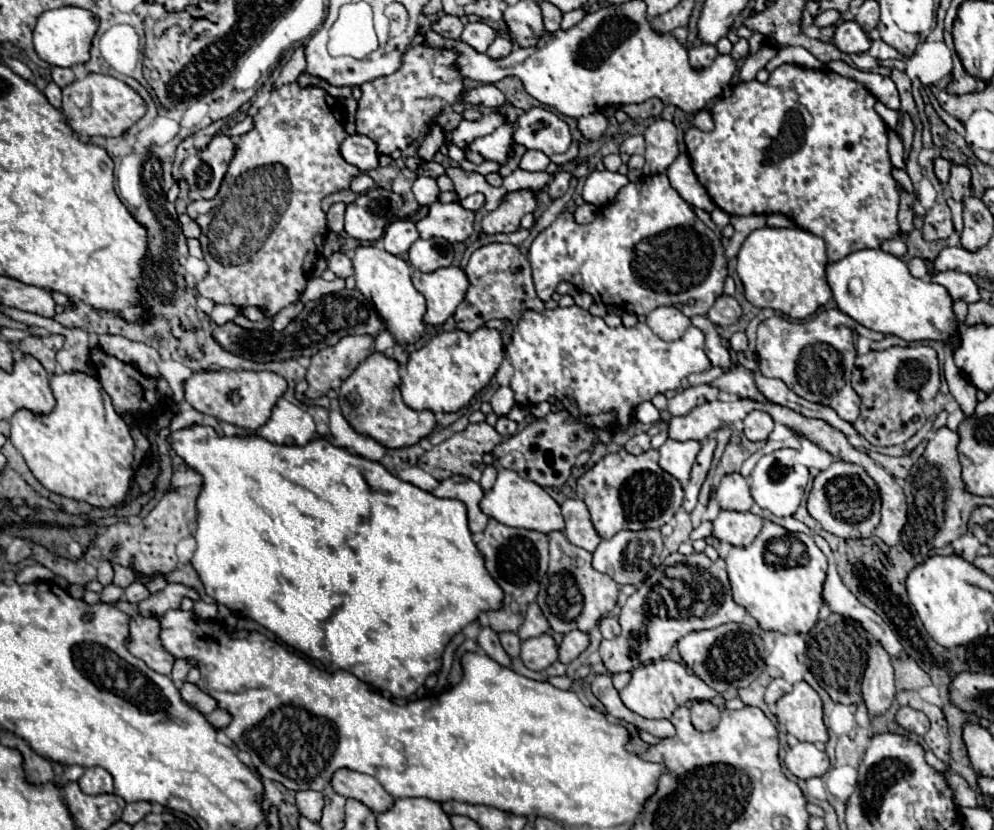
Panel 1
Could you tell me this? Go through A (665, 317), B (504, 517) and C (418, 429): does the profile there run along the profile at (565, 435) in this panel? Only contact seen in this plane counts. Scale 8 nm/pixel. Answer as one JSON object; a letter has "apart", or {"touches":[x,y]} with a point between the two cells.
{"A":"apart","B":{"touches":[523,477]},"C":"apart"}

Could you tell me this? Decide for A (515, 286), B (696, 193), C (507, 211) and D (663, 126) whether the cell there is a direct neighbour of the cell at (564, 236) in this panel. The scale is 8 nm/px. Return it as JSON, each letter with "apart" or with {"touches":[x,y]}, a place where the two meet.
{"A":{"touches":[532,280]},"B":{"touches":[678,191]},"C":"apart","D":{"touches":[654,174]}}

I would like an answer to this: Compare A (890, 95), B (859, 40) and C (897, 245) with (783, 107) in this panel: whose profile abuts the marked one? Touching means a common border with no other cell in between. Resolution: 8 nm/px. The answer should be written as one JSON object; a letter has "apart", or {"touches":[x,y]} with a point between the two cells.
{"A":{"touches":[854,81]},"B":"apart","C":{"touches":[887,239]}}

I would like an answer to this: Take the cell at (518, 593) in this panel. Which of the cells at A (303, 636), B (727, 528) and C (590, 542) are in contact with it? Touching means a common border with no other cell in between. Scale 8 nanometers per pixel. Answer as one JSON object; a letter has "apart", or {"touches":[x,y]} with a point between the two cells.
{"A":{"touches":[491,578]},"B":"apart","C":"apart"}

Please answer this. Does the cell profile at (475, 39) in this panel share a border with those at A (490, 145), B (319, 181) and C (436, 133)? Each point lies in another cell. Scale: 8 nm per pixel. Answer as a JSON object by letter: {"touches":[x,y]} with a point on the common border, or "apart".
{"A":"apart","B":"apart","C":"apart"}

